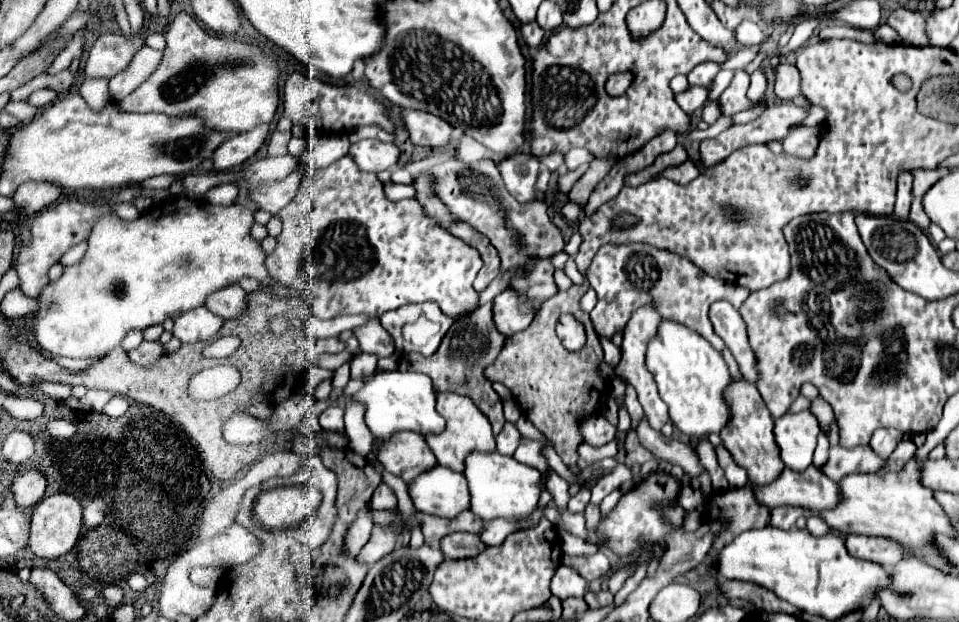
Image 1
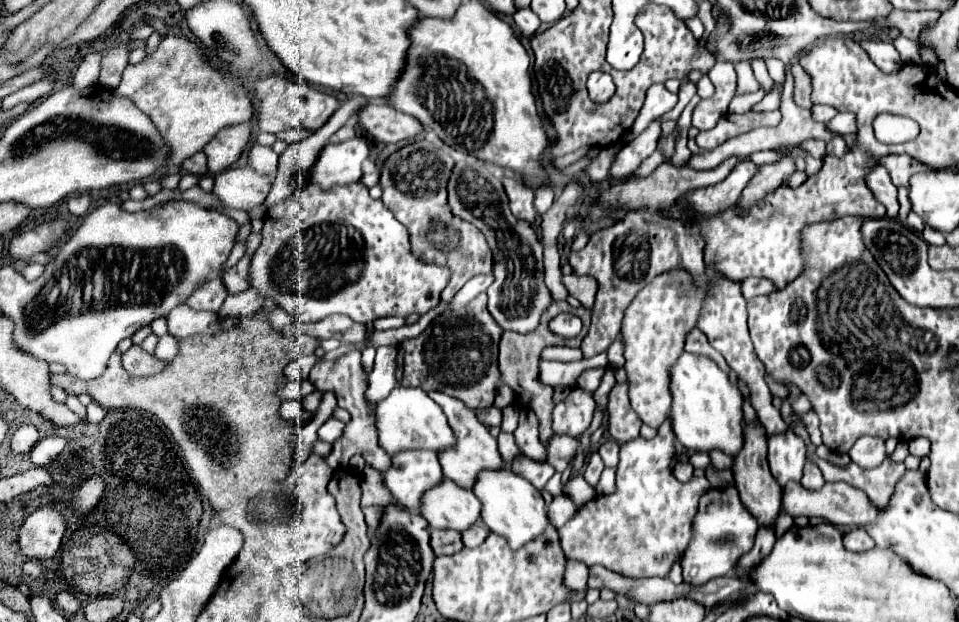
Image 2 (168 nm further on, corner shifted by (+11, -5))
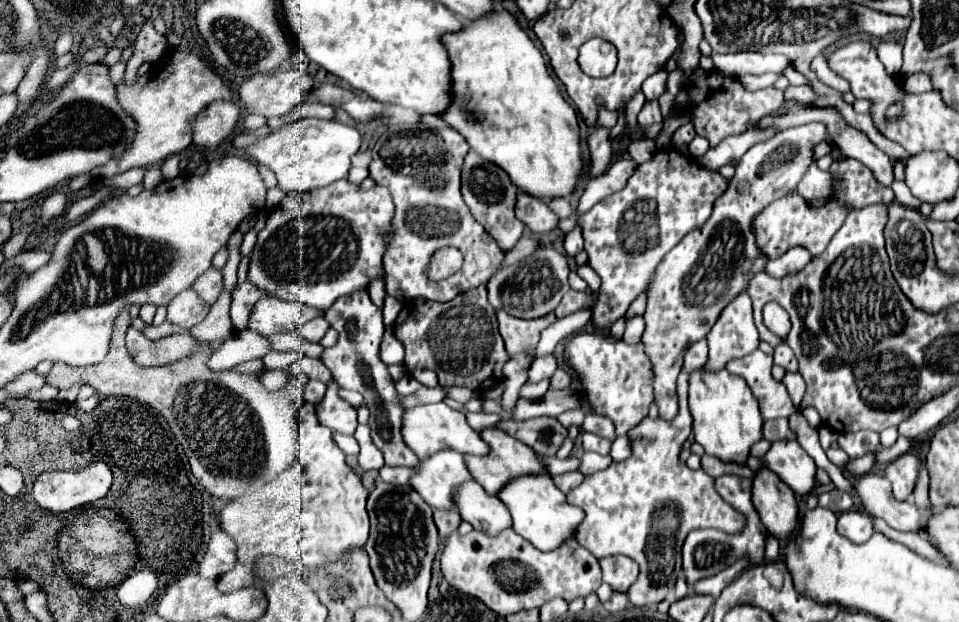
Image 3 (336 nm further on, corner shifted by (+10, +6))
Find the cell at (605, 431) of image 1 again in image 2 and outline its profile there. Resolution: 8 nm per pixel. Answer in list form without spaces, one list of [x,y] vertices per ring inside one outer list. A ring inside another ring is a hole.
[[[573,388],[565,400],[561,400],[553,410],[553,432],[565,436],[581,436],[589,426],[595,410],[595,400],[591,392]]]

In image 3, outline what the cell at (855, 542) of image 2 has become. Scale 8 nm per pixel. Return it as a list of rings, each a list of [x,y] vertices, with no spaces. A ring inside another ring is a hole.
[[[852,509],[838,517],[838,533],[850,539],[852,543],[864,543],[874,535],[874,529],[872,529],[872,521],[866,515]]]

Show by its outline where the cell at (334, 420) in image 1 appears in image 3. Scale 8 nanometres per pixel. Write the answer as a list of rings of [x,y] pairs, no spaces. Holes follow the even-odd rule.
[[[330,381],[324,399],[316,405],[318,419],[322,425],[330,427],[332,431],[352,435],[356,431],[356,425],[358,425],[356,423],[356,409],[348,401],[340,399],[338,391],[340,391],[338,383]]]

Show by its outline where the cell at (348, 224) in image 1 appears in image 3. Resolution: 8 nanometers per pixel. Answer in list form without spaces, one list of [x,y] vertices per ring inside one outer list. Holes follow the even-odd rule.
[[[340,179],[308,193],[286,195],[270,213],[266,227],[258,233],[258,241],[250,253],[248,279],[272,297],[298,301],[306,307],[326,311],[340,295],[354,293],[368,285],[368,281],[376,275],[384,277],[382,255],[386,251],[386,233],[390,231],[392,215],[394,203],[386,187],[374,185],[370,191],[362,191],[348,179]]]

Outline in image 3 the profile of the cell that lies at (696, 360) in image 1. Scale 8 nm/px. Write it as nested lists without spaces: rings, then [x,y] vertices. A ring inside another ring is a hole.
[[[696,369],[690,373],[690,411],[694,417],[696,443],[700,443],[708,455],[724,463],[746,465],[752,445],[764,437],[764,419],[756,397],[742,377],[730,375],[726,369],[716,373]]]

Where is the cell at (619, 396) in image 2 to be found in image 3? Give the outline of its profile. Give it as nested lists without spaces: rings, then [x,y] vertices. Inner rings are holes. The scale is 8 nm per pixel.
[[[582,331],[566,341],[564,357],[568,369],[580,379],[590,409],[610,417],[616,425],[616,435],[628,435],[630,429],[647,417],[648,405],[654,401],[650,387],[654,371],[642,341],[624,343],[624,339],[612,337],[608,331]]]

